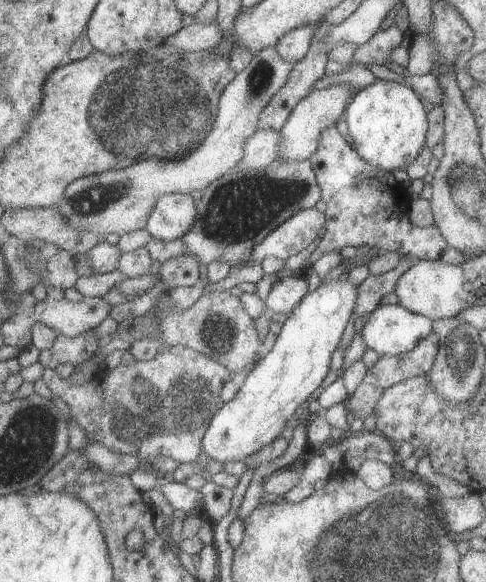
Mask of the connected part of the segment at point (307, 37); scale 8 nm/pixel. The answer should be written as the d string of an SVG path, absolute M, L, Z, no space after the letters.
M323 23L299 26L299 28L295 28L285 34L285 37L281 38L279 45L276 47L279 50L279 54L289 62L299 63L309 53L313 38L315 38L317 30L323 26Z

